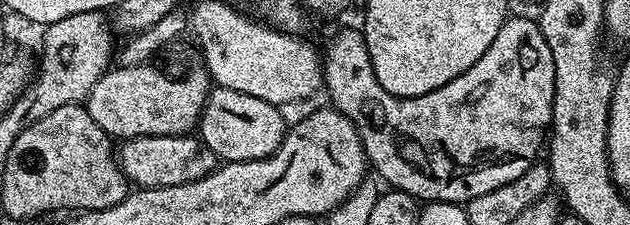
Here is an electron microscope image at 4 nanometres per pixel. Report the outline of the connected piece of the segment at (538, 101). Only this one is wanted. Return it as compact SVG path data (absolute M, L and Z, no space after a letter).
M509 17L501 25L497 37L493 37L493 45L481 53L469 70L453 77L453 81L412 99L389 93L379 84L362 30L337 32L321 58L325 95L327 91L334 110L353 121L368 164L387 185L412 195L417 201L466 205L473 197L489 193L489 189L509 185L509 181L517 181L521 173L531 168L539 146L542 143L544 146L548 138L555 96L555 70L549 41L545 41L534 18Z

